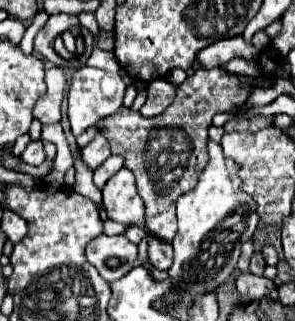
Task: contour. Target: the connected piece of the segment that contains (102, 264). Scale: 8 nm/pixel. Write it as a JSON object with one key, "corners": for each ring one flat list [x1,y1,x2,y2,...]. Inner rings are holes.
{"corners":[[99,235,87,245,87,259,105,281,117,281,137,265,137,245,125,235]]}

